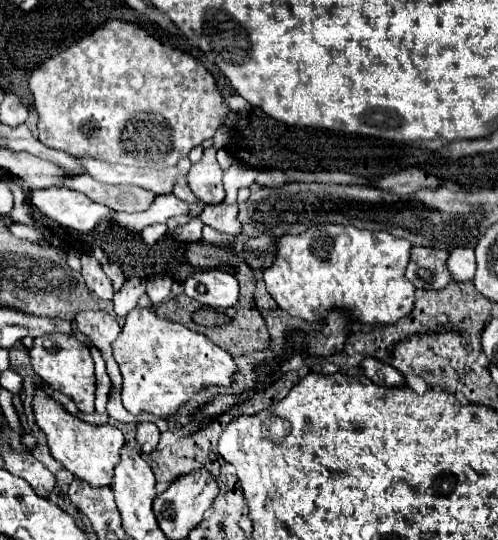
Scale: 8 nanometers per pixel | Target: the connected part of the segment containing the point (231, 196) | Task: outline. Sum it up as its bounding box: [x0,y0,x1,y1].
[224,161,258,201]

